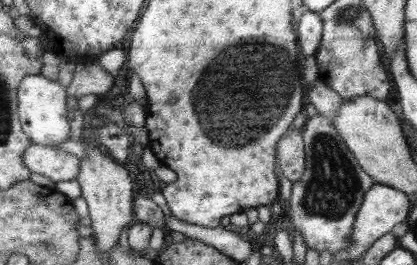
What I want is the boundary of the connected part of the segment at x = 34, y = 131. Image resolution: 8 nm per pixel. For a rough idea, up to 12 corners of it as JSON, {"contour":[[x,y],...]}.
{"contour":[[24,76],[17,100],[32,143],[70,140],[64,86]]}

